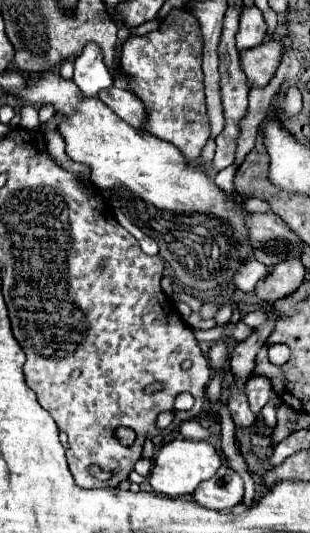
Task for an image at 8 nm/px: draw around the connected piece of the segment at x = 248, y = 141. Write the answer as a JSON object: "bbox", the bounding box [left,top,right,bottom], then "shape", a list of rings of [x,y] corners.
{"bbox":[236,54,290,166],"shape":[[[284,54],[284,60],[282,60],[278,72],[274,74],[274,78],[272,78],[266,86],[262,86],[262,88],[252,88],[252,90],[250,90],[250,96],[248,96],[248,98],[250,98],[248,114],[246,114],[246,118],[240,122],[242,134],[240,134],[238,150],[236,150],[236,166],[240,166],[240,164],[244,162],[244,156],[254,148],[258,128],[260,128],[260,124],[262,124],[264,118],[266,118],[266,112],[268,112],[268,106],[270,106],[272,98],[276,96],[276,92],[278,92],[280,86],[282,86],[288,68],[290,68],[290,58],[288,58],[288,54]]]}

